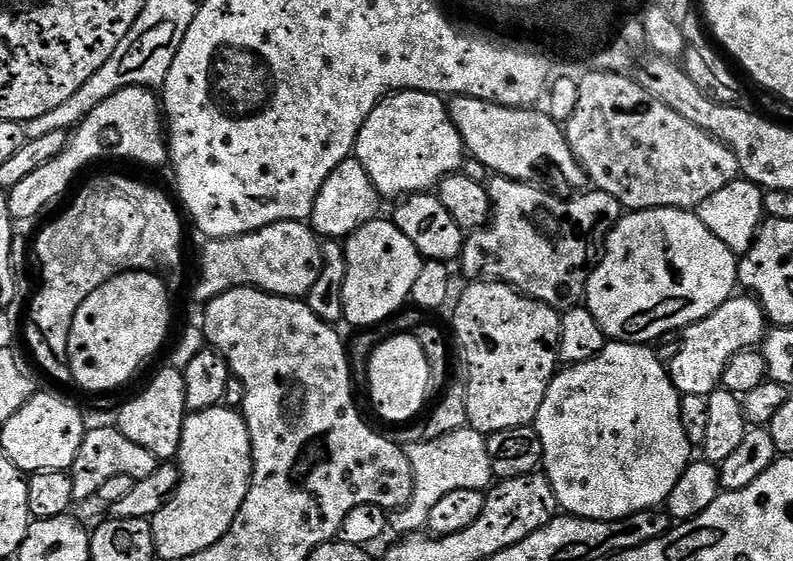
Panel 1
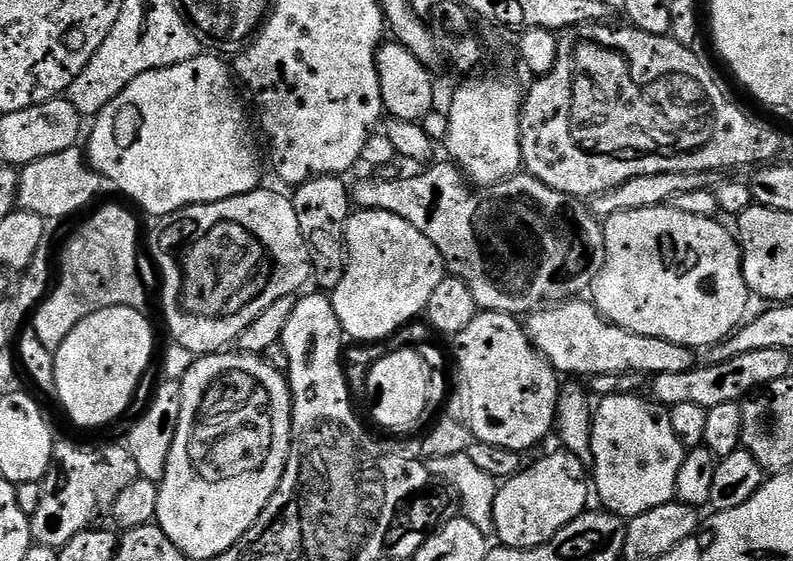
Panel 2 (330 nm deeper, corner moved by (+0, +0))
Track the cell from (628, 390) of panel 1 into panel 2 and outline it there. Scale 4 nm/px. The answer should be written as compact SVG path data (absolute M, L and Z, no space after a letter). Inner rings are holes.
M640 394L630 396L605 396L595 405L592 417L592 453L594 462L590 465L590 476L594 481L594 496L601 500L603 507L616 516L631 518L638 514L646 514L646 510L654 510L654 506L671 504L676 500L676 483L678 482L678 470L684 461L686 449L674 438L674 429L670 426L670 414L662 404L654 404L651 400Z

